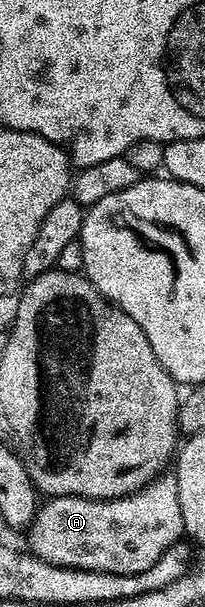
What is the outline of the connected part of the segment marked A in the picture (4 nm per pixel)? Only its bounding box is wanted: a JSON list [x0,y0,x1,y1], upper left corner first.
[25,471,184,575]

